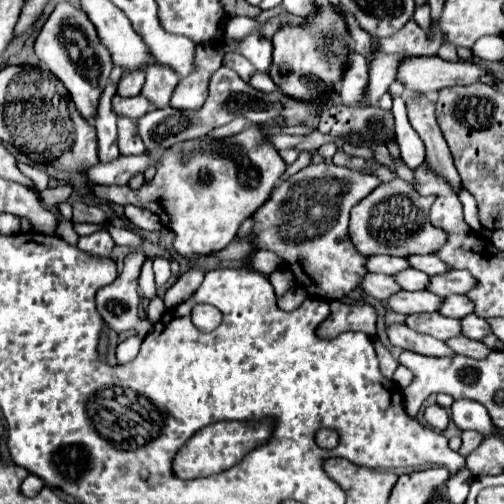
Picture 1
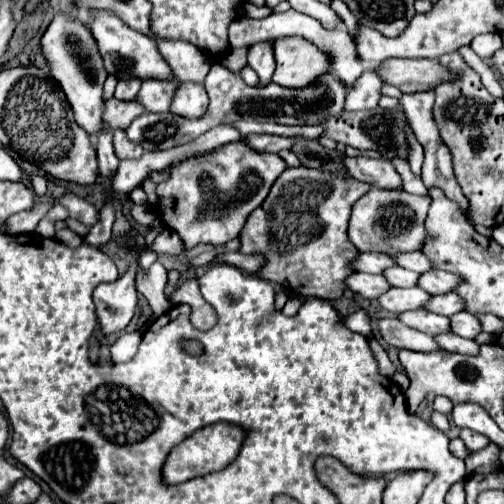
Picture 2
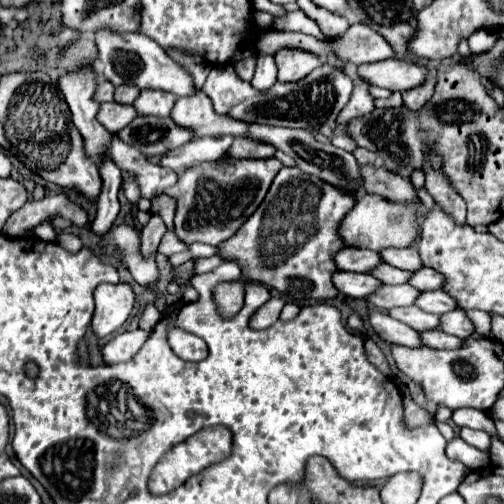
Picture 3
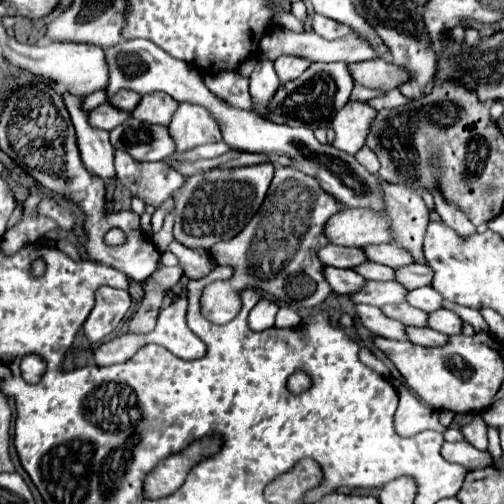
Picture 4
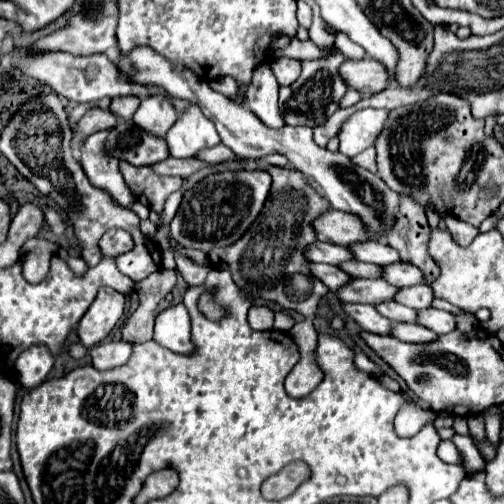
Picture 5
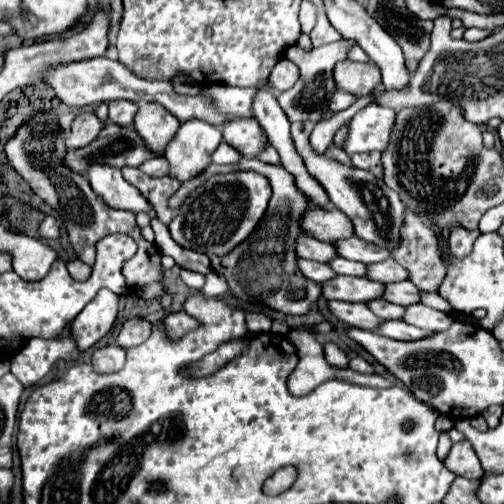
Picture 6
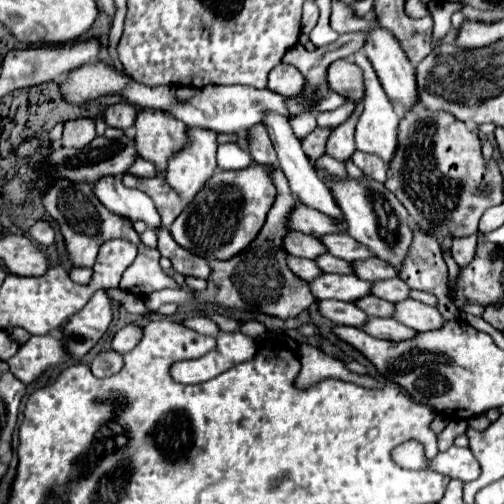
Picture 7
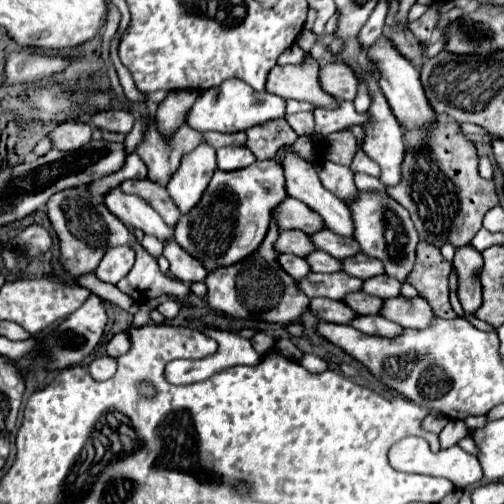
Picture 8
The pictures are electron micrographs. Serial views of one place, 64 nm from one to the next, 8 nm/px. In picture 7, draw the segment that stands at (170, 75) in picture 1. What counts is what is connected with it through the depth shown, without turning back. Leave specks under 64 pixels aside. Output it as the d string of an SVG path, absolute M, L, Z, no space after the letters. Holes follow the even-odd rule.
M142 108L134 122L136 130L136 148L142 158L152 160L160 172L168 164L168 156L176 148L186 144L186 126L180 120L168 116L164 110L146 110Z

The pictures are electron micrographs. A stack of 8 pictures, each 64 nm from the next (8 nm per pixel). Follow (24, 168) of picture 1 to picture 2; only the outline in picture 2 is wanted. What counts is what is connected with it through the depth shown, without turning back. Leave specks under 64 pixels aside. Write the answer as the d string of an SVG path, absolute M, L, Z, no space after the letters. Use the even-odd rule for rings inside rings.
M28 172L28 178L32 182L35 195L44 196L47 191L47 179L44 176L38 176L38 174L30 174L30 172Z

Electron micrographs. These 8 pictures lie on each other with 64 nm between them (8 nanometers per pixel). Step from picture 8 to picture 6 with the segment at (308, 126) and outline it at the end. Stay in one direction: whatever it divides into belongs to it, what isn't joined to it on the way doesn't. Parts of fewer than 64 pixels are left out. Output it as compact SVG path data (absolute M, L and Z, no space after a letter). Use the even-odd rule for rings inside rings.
M292 124L290 136L294 144L306 144L306 146L294 146L296 152L302 156L302 162L312 178L316 178L322 188L328 194L328 200L342 210L346 216L352 216L352 224L356 224L356 236L374 244L384 244L386 248L394 248L394 242L400 238L400 226L404 220L404 204L400 196L390 190L384 180L376 178L372 172L346 166L338 162L336 158L330 158L326 154L318 154L310 146L310 130L314 124Z

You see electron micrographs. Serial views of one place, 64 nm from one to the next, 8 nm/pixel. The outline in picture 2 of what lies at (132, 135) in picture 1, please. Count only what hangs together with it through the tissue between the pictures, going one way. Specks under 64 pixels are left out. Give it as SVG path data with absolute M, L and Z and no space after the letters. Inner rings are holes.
M118 128L114 132L114 148L116 148L116 156L120 160L126 160L126 158L140 158L142 156L142 146L128 140L126 132L122 128Z

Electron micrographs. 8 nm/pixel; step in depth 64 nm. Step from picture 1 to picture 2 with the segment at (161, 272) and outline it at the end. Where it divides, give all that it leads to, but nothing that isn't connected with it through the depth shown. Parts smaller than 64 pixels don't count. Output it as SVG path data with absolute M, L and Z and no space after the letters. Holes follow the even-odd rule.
M154 262L148 272L138 270L138 276L136 276L136 282L138 282L136 288L150 302L154 318L162 316L172 307L164 294L166 280L168 280L168 270L160 262Z

